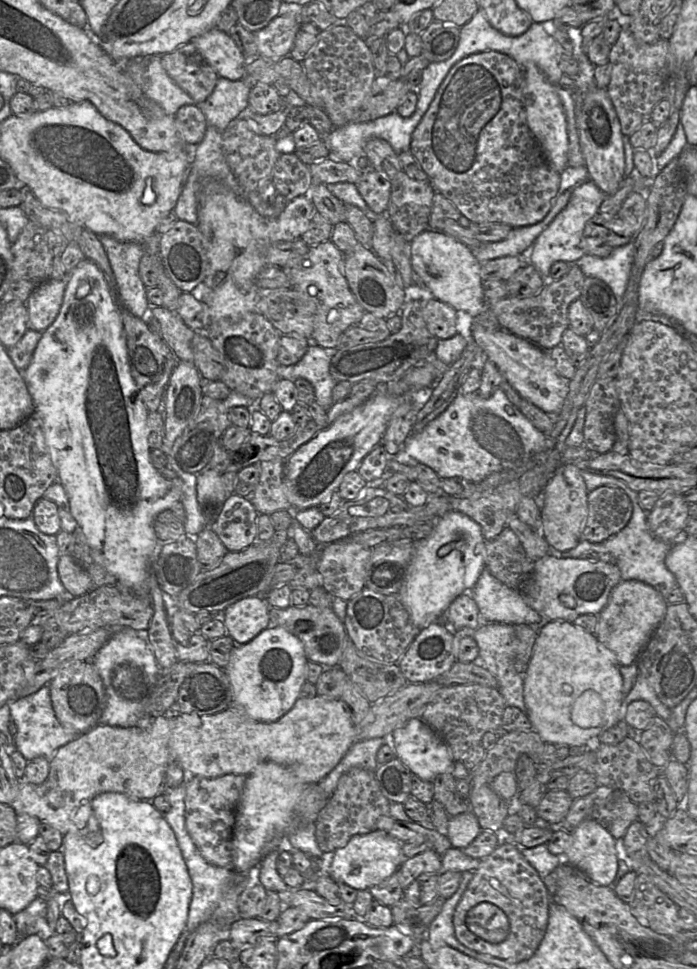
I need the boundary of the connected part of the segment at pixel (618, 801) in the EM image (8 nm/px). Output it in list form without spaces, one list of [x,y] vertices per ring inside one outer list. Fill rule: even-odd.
[[[598,786],[591,794],[588,794],[584,797],[574,799],[570,810],[564,820],[561,822],[560,827],[551,827],[551,828],[561,828],[567,833],[573,832],[573,830],[584,820],[594,820],[599,823],[608,833],[616,840],[621,841],[628,829],[628,827],[635,821],[638,820],[638,805],[634,803],[627,794],[623,791],[610,788],[606,786]]]

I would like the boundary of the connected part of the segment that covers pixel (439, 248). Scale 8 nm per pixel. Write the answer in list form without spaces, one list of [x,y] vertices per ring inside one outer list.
[[[429,228],[414,237],[409,244],[412,270],[433,298],[450,305],[456,311],[464,311],[473,318],[483,312],[488,304],[484,300],[481,263],[469,246]]]

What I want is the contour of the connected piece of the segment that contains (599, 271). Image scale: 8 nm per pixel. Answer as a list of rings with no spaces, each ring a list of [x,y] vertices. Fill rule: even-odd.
[[[633,240],[628,244],[615,247],[606,258],[585,254],[576,263],[585,277],[595,277],[604,281],[612,290],[616,302],[617,312],[623,306],[623,296],[629,280],[635,246]]]

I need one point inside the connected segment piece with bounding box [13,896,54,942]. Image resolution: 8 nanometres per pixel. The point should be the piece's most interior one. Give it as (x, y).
(32, 920)

